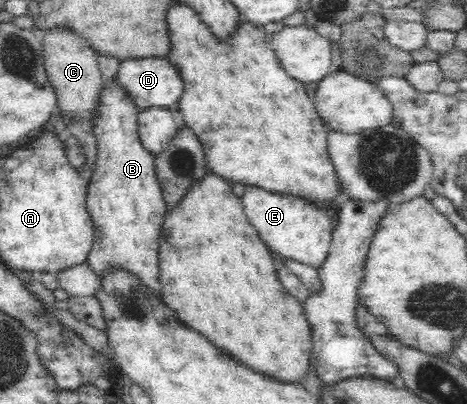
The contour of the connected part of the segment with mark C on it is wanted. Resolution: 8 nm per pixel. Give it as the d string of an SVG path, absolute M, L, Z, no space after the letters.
M65 26L39 28L44 50L44 67L48 80L57 93L57 104L65 117L83 117L91 119L99 94L103 90L101 73L98 67L98 54L89 46L89 42Z

